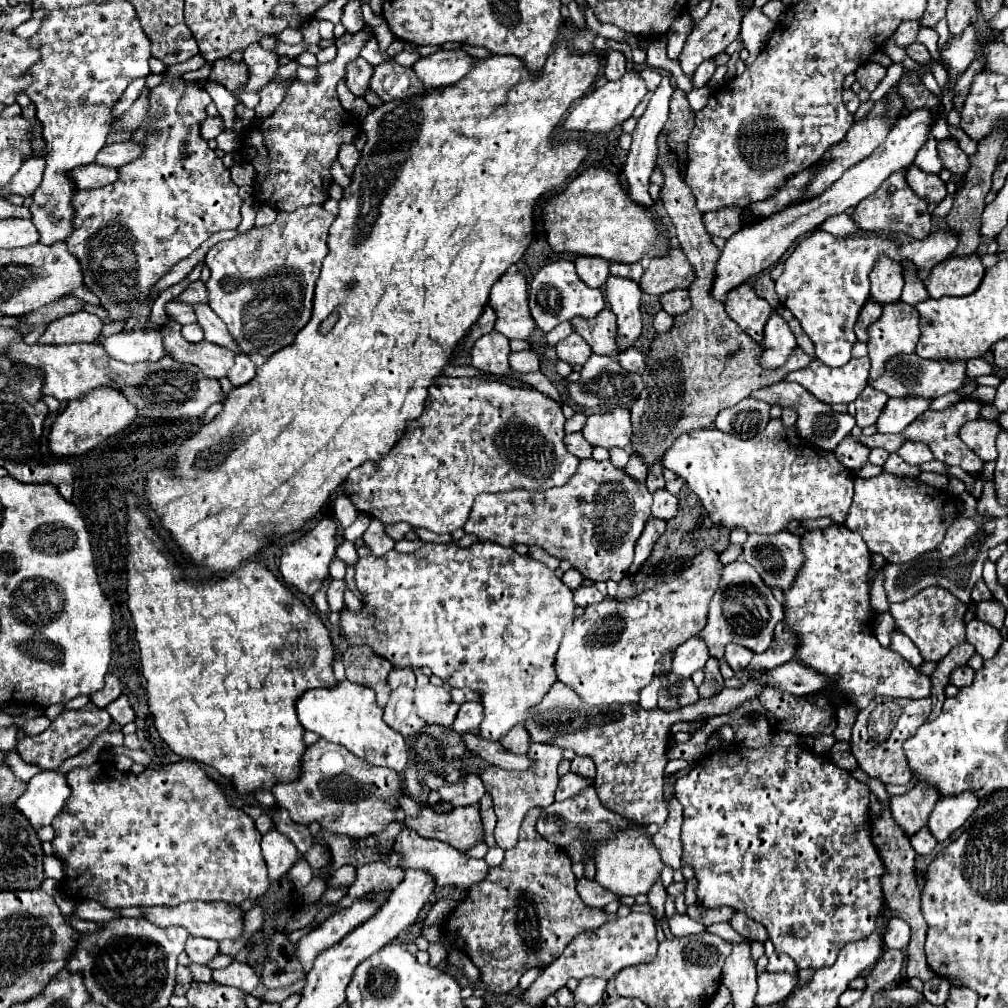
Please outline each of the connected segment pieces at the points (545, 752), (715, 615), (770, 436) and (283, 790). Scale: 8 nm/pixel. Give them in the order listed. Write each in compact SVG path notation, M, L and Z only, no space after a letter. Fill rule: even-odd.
M531 743L529 755L533 757L533 761L537 761L537 765L533 769L527 769L525 773L489 766L480 774L486 791L493 795L493 807L497 817L494 838L496 844L505 851L513 849L518 842L519 827L525 813L531 807L549 807L555 801L555 791L559 783L557 765L563 759L563 749L549 743Z
M735 561L725 567L725 573L721 573L721 585L713 595L709 621L699 635L713 657L721 657L727 643L739 643L755 653L765 653L773 641L773 631L781 619L783 605L773 597L771 589L763 583L763 579L755 573L751 565Z
M771 419L763 433L751 439L739 439L719 429L695 429L683 433L661 457L663 467L687 481L693 493L701 499L715 525L727 529L745 527L747 533L777 533L787 527L791 519L805 521L817 517L829 517L833 523L845 523L851 499L853 499L853 477L847 469L837 465L831 451L809 447L809 443L797 437L795 427L785 429L779 419Z
M319 739L305 749L301 775L287 783L275 783L271 793L275 795L277 805L289 811L293 821L303 825L319 821L323 823L323 829L331 833L345 833L361 839L379 833L393 821L391 811L397 807L397 797L403 789L397 771L361 761L345 747Z

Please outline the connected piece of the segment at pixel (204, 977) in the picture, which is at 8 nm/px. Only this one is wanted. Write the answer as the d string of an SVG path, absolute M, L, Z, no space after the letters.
M190 964L189 968L192 972L193 980L199 982L212 981L212 970L210 970L208 967Z

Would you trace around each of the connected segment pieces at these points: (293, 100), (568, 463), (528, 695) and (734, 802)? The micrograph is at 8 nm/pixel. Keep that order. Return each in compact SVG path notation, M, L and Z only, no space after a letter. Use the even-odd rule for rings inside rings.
M365 25L363 31L345 33L337 39L337 57L317 67L315 83L295 81L273 115L257 117L241 131L241 151L255 149L255 157L249 163L255 167L253 199L259 205L267 205L277 213L291 213L299 207L323 205L329 199L329 189L335 183L331 165L337 161L339 147L353 143L363 131L361 119L341 107L335 87L343 79L345 65L359 57L369 33L371 27Z
M439 375L429 389L421 417L407 423L403 437L387 455L353 469L343 483L343 491L361 513L379 519L383 525L405 521L433 533L453 533L467 523L473 499L479 493L511 489L547 491L569 481L577 471L579 459L563 445L563 425L561 405L537 389Z
M477 541L471 547L459 547L457 543L447 543L447 545L425 543L415 553L397 553L393 549L381 557L375 557L375 555L361 557L355 567L355 581L357 581L357 589L365 595L365 603L363 603L363 609L359 615L351 613L347 607L341 609L341 627L343 627L345 639L351 645L359 645L359 643L369 645L371 649L377 651L379 657L385 657L395 667L425 667L427 665L433 671L433 675L441 677L451 687L469 687L471 691L475 691L483 703L483 721L479 725L479 737L485 741L499 743L515 725L531 719L531 711L541 703L543 695L557 681L555 655L557 655L563 635L573 629L573 619L575 619L573 611L577 605L573 603L571 589L545 563L535 561L529 555L519 555L511 547L503 547L493 541Z
M767 745L761 749L735 747L725 757L721 755L721 751L715 751L715 753L707 753L689 773L681 775L675 783L674 791L683 806L682 861L695 867L695 877L699 881L697 897L701 905L705 907L729 905L737 911L745 911L751 919L765 925L769 939L775 945L775 951L787 953L797 963L799 969L807 969L807 967L819 969L823 965L833 965L833 961L837 959L837 953L847 941L857 941L861 937L867 937L873 931L873 913L881 909L883 893L881 893L881 859L877 857L877 851L873 849L873 843L869 841L871 825L867 825L871 791L865 783L853 779L849 771L839 769L827 755L815 755L811 749L805 749L801 745L791 745L791 747Z

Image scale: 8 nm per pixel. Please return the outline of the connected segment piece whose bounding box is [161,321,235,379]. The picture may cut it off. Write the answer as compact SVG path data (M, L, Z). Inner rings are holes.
M169 321L163 329L163 347L169 357L173 357L177 363L191 363L197 365L205 377L211 379L221 379L227 377L229 369L233 367L235 353L227 347L209 343L209 341L199 341L199 343L189 343L181 335L181 325L175 321Z

